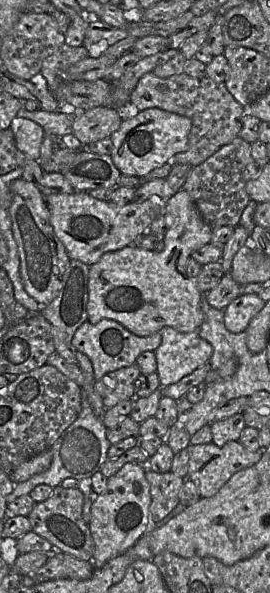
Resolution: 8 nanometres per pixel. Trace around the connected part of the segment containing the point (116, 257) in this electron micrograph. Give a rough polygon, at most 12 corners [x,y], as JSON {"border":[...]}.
{"border":[[184,189],[163,250],[129,245],[89,267],[87,321],[140,337],[205,318],[193,251],[213,229]]}

